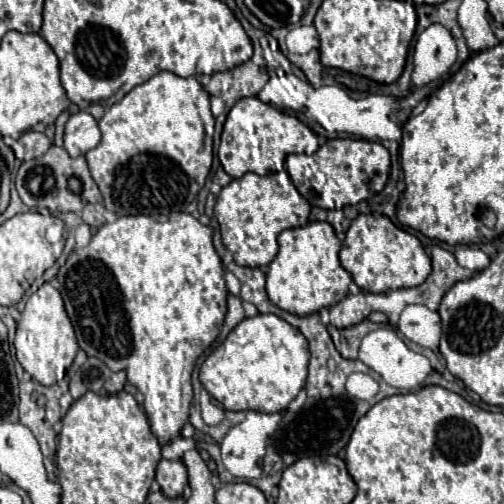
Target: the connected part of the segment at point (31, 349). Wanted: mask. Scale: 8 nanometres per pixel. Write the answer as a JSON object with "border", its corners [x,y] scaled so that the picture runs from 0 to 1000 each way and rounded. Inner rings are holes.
{"border":[[[87,562],[71,581],[56,589],[44,629],[32,645],[28,692],[32,692],[32,712],[40,716],[48,736],[60,740],[60,748],[67,748],[83,764],[107,764],[111,756],[123,754],[135,728],[143,724],[155,700],[147,649],[131,625],[119,581],[99,562]]]}

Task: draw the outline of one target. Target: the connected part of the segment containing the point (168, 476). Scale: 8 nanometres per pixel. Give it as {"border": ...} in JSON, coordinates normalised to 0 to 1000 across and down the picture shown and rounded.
{"border":[[[321,911],[313,919],[313,931],[310,931],[310,954],[317,958],[325,982],[333,982],[333,986],[361,982],[369,958],[373,958],[369,923],[357,911],[353,915]]]}

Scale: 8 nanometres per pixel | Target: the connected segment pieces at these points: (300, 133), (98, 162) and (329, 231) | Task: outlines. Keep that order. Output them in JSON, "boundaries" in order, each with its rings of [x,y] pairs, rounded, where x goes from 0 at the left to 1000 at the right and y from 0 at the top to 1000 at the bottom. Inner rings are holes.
{"boundaries":[[[[512,192],[476,196],[452,224],[440,284],[433,296],[437,323],[456,351],[480,351],[484,343],[536,347],[563,337],[567,308],[607,304],[619,308],[631,296],[631,276],[623,260],[595,244],[587,232],[552,220],[548,212],[520,204]]],[[[321,141],[313,149],[306,149],[302,157],[294,157],[282,169],[270,169],[242,200],[226,204],[206,232],[194,240],[194,252],[202,260],[202,280],[194,284],[194,292],[187,292],[183,300],[171,304],[171,319],[179,331],[179,343],[190,359],[190,367],[198,371],[198,383],[206,391],[206,411],[230,427],[333,427],[341,419],[365,419],[373,411],[377,399],[389,395],[393,379],[405,371],[405,359],[417,343],[421,331],[421,268],[425,268],[425,232],[417,224],[417,188],[409,185],[409,177],[385,157],[385,153],[349,153],[333,141]]],[[[623,438],[615,446],[560,458],[552,470],[556,498],[528,542],[528,581],[556,613],[611,629],[643,609],[659,609],[690,585],[698,546],[675,526],[675,478],[655,442]]]]}

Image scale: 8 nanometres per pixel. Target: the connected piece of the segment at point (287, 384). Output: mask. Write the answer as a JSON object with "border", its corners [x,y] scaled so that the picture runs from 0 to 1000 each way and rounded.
{"border":[[[512,621],[456,657],[448,677],[413,704],[397,728],[405,772],[456,815],[563,815],[595,780],[611,744],[611,677],[603,665],[548,625]]]}

